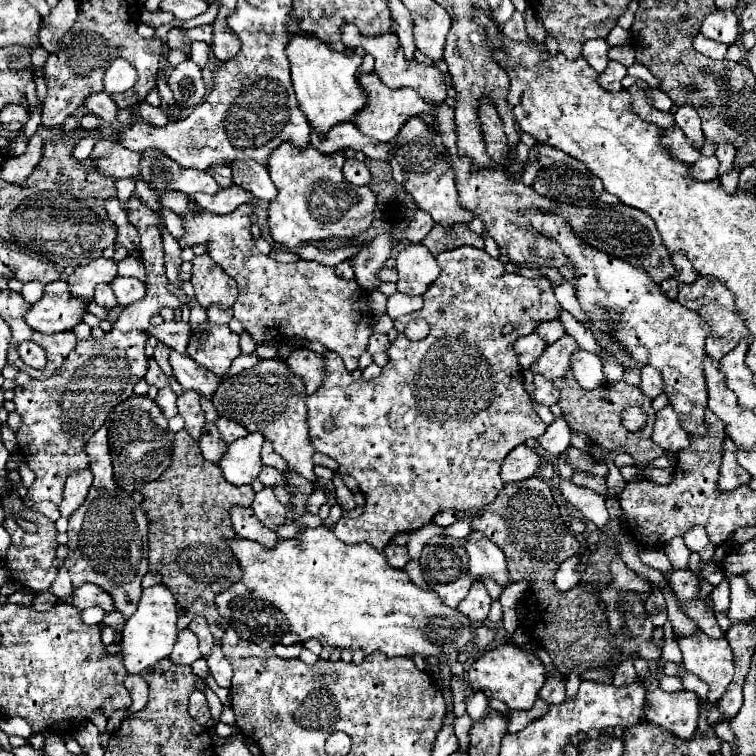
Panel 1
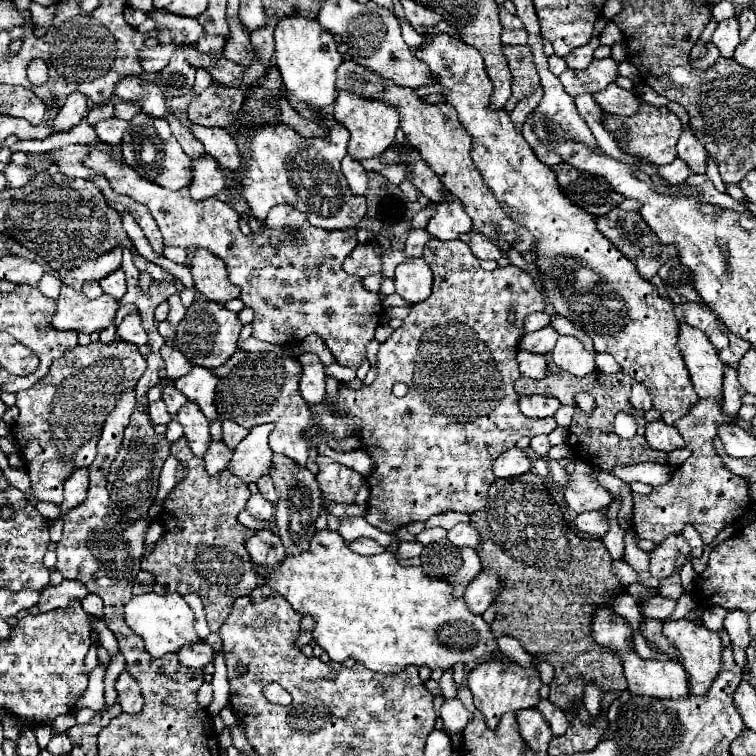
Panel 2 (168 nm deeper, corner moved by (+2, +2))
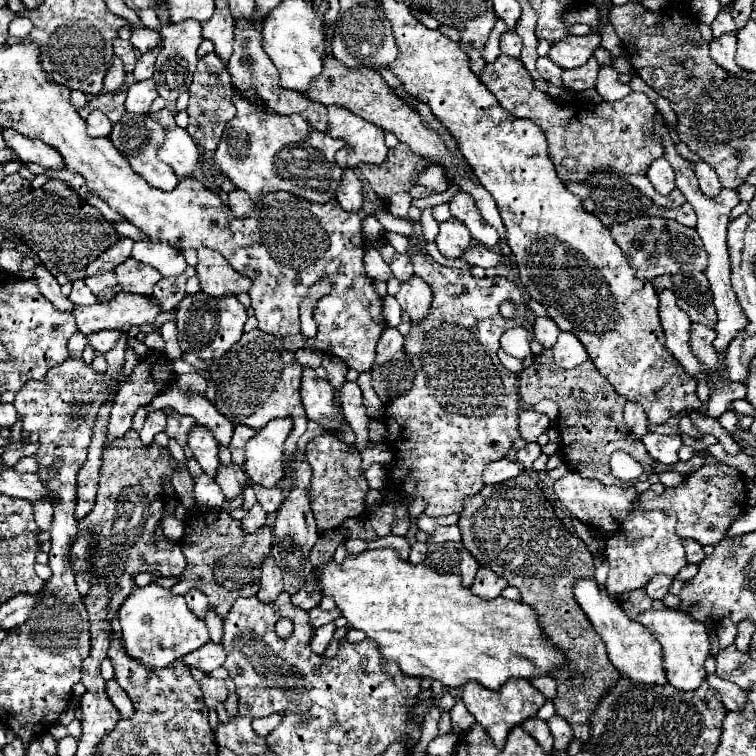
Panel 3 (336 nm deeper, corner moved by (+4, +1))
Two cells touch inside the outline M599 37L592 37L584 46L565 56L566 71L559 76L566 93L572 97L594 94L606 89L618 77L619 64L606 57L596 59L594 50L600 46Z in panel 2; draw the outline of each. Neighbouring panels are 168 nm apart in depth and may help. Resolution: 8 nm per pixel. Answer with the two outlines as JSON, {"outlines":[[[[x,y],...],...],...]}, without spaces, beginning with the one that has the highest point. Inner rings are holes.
{"outlines":[[[[592,37],[584,46],[578,47],[576,50],[565,56],[565,63],[569,69],[586,69],[588,65],[594,60],[594,50],[600,46],[599,37]]],[[[610,57],[594,58],[586,69],[566,68],[566,71],[559,76],[559,80],[566,93],[576,98],[584,93],[594,94],[606,89],[618,77],[618,67],[619,64]]]]}

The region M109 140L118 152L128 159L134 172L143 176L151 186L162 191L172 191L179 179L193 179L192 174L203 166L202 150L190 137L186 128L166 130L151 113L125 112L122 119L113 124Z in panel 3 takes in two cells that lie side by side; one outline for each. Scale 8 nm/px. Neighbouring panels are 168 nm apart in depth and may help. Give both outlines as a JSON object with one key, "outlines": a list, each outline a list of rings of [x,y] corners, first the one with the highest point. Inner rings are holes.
{"outlines":[[[[125,112],[122,119],[113,124],[109,140],[111,140],[112,145],[117,148],[118,152],[121,152],[122,156],[128,159],[132,170],[143,176],[146,182],[162,191],[172,191],[179,183],[179,178],[177,178],[171,166],[161,162],[157,155],[162,143],[166,141],[166,131],[151,113],[136,114]]],[[[176,127],[166,131],[158,159],[171,166],[179,179],[193,179],[192,174],[203,166],[202,150],[190,137],[186,128]]]]}

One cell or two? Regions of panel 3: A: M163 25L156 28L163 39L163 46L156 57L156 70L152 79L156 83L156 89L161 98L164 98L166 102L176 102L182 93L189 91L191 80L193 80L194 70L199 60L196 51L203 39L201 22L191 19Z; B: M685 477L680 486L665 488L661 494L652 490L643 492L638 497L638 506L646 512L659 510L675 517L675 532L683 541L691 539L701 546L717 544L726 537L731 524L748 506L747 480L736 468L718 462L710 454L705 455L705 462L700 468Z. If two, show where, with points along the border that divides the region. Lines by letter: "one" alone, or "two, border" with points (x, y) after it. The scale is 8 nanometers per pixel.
A: one
B: one

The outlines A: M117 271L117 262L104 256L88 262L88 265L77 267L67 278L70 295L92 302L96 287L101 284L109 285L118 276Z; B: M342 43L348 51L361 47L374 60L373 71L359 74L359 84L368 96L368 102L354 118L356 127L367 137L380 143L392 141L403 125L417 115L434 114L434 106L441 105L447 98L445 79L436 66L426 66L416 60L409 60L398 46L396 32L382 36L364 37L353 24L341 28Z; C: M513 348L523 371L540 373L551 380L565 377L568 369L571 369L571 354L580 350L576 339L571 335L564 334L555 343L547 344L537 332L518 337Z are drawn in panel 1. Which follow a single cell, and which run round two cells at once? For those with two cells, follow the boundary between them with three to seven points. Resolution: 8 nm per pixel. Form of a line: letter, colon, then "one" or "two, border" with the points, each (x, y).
A: one
B: two, border (373, 71), (391, 88), (411, 87), (426, 102), (433, 106)
C: two, border (547, 344), (541, 355), (529, 369)

